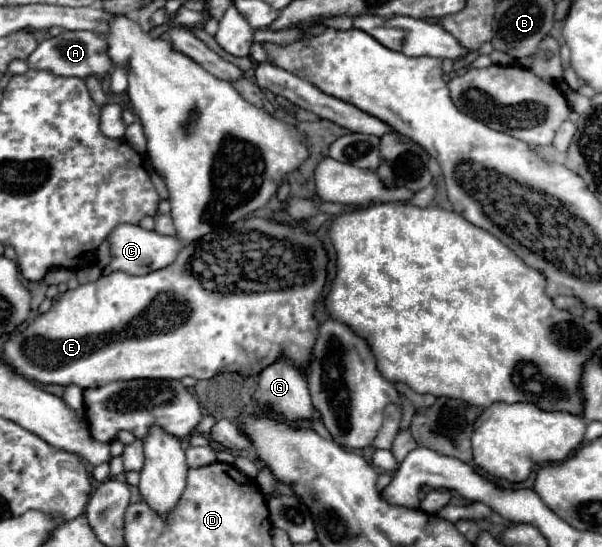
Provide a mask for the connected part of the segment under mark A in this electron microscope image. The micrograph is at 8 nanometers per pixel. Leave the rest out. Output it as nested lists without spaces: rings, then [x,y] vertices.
[[[61,32],[59,36],[41,42],[37,50],[27,58],[27,64],[33,70],[45,70],[55,76],[83,78],[83,80],[95,76],[103,80],[111,70],[115,70],[115,64],[111,62],[107,48],[109,48],[107,40],[95,32]]]

